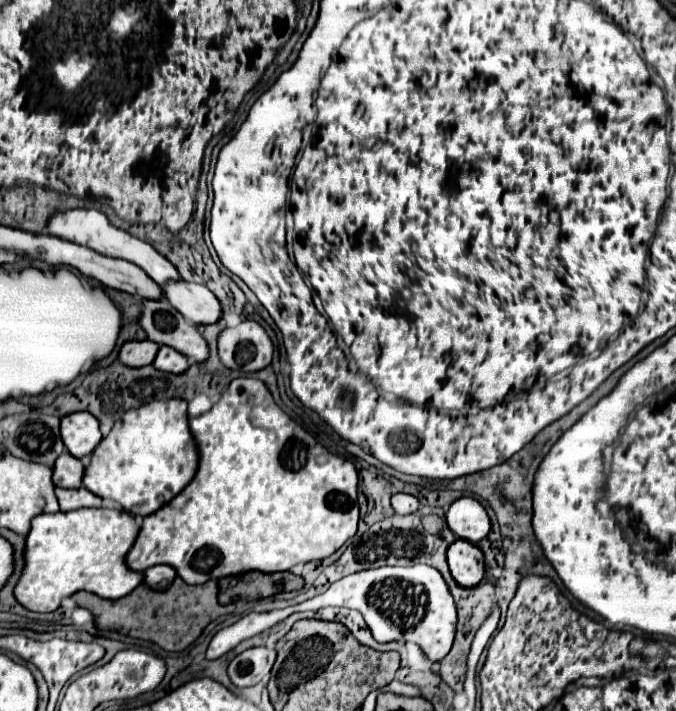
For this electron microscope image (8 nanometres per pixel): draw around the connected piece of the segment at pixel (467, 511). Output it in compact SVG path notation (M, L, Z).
M458 498L446 512L450 530L472 544L484 540L490 532L490 518L486 508L476 498Z

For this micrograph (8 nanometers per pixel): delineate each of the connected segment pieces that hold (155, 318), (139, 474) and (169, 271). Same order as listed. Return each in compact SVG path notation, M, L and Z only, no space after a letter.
M164 296L160 300L142 300L138 324L148 334L148 340L160 346L168 344L194 362L208 358L206 340Z
M170 398L168 402L150 402L136 410L128 410L108 436L102 438L98 448L92 452L92 462L84 472L84 486L90 492L118 502L124 510L136 516L148 516L160 506L168 504L196 474L200 462L196 440L188 426L188 404L182 398Z
M74 208L74 210L60 210L60 212L54 212L48 222L46 222L46 228L48 228L48 234L52 236L58 236L58 238L64 238L64 240L70 240L74 244L80 244L80 246L88 246L104 256L112 256L112 258L122 258L122 260L128 260L136 266L140 266L154 282L158 282L160 286L166 284L168 280L178 280L178 272L176 268L160 254L156 252L156 248L144 240L138 240L134 238L132 234L112 226L106 218L104 212L100 210L94 210L94 208Z

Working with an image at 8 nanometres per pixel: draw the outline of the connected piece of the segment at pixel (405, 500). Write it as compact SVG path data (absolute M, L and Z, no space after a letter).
M394 494L392 496L392 506L396 510L396 514L412 514L418 510L420 500L412 494Z

